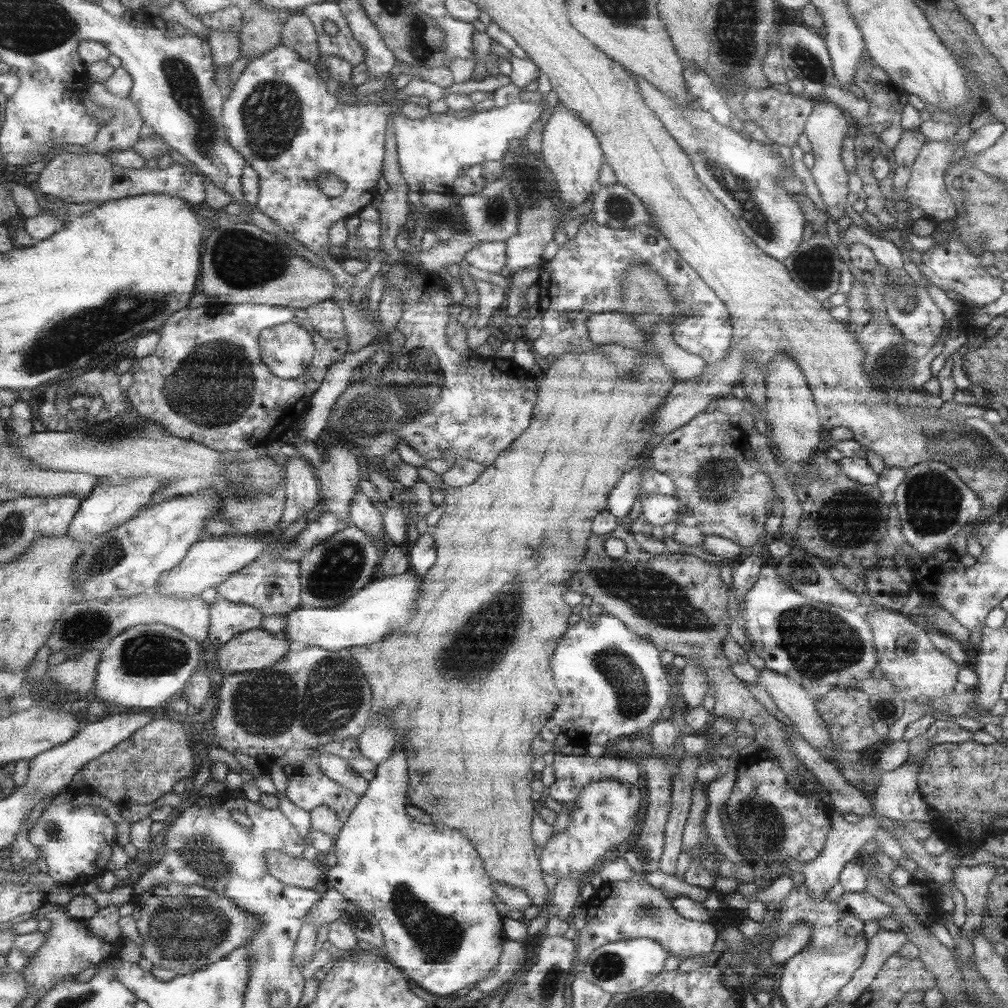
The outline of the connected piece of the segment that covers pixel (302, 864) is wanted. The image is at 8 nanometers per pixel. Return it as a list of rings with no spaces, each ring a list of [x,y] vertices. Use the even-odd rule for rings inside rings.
[[[271,850],[267,857],[271,873],[291,886],[314,889],[318,882],[325,879],[324,872],[316,861],[306,857],[295,857],[281,850]]]

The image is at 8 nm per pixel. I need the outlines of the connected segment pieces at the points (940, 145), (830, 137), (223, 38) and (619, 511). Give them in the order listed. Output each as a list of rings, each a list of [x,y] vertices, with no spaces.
[[[926,141],[919,150],[918,156],[915,158],[911,166],[911,173],[906,187],[905,196],[908,202],[913,206],[917,206],[928,218],[935,224],[951,220],[957,216],[956,206],[944,182],[944,172],[951,161],[955,149],[958,147],[959,141],[948,142],[932,142]]]
[[[820,100],[813,106],[803,130],[806,138],[812,144],[811,153],[815,158],[814,166],[810,169],[810,172],[816,188],[820,191],[824,204],[827,206],[828,214],[831,214],[832,218],[837,221],[844,216],[844,209],[848,205],[849,172],[843,165],[841,152],[844,137],[851,131],[851,128],[852,123],[838,105],[826,100]]]
[[[211,29],[210,38],[215,55],[216,70],[230,67],[243,56],[241,34],[234,31]]]
[[[638,467],[624,473],[610,491],[606,510],[617,519],[627,516],[639,497],[640,483],[641,470]]]

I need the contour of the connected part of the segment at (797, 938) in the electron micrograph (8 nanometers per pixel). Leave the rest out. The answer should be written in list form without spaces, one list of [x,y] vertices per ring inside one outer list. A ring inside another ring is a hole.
[[[800,923],[793,926],[788,932],[775,939],[770,948],[770,956],[774,962],[785,963],[792,956],[804,950],[812,940],[812,925]]]

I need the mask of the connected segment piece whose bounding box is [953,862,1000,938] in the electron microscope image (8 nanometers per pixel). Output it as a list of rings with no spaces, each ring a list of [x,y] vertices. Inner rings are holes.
[[[993,862],[972,867],[956,866],[954,869],[953,882],[956,889],[966,898],[966,918],[961,930],[969,938],[981,930],[981,914],[988,898],[988,888],[999,871]]]

